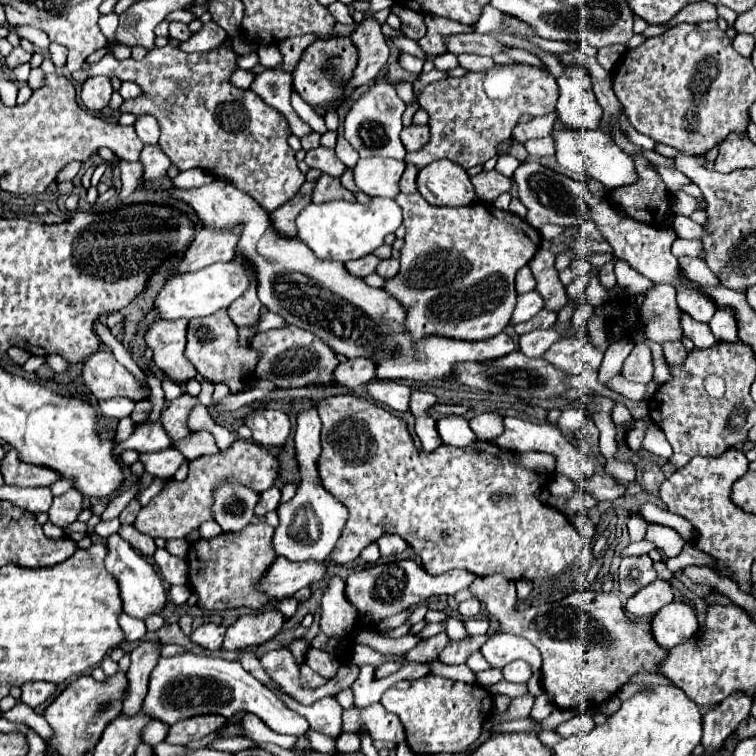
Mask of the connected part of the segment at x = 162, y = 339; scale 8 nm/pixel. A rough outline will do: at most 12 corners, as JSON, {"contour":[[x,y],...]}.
{"contour":[[187,321],[145,331],[155,365],[173,381],[195,377],[183,355]]}

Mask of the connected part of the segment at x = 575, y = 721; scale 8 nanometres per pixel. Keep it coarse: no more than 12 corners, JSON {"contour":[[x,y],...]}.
{"contour":[[587,713],[571,717],[555,731],[561,737],[589,733],[595,727]]}

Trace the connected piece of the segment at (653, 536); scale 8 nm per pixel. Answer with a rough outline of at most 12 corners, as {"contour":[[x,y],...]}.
{"contour":[[665,525],[647,527],[645,541],[665,557],[677,557],[687,543]]}

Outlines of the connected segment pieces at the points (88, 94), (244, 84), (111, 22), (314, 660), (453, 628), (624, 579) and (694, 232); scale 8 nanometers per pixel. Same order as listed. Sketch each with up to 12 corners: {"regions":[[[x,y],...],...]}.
{"regions":[[[91,77],[81,87],[89,111],[101,111],[111,99],[109,77]],[[249,69],[233,73],[231,83],[239,89],[249,89],[257,73]],[[115,13],[103,15],[99,27],[109,39],[117,33],[119,17]],[[307,649],[305,663],[321,677],[335,677],[339,661],[323,649]],[[457,617],[443,621],[449,639],[467,637],[463,623]],[[649,555],[629,557],[619,567],[619,591],[633,597],[657,579]],[[676,215],[676,235],[700,239],[706,231],[689,217]]]}

